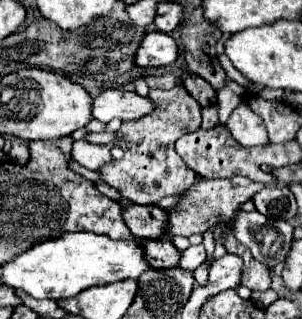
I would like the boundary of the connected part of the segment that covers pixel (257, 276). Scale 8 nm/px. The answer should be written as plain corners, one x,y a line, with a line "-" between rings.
231,229
227,231
227,241
225,247
229,253
235,253
243,259
243,277
241,277
241,285
249,287
251,291
267,291
271,287
271,273
265,265
261,265
257,259
253,259
253,255
249,253
249,249
245,249
241,243
237,243
235,237
231,237

